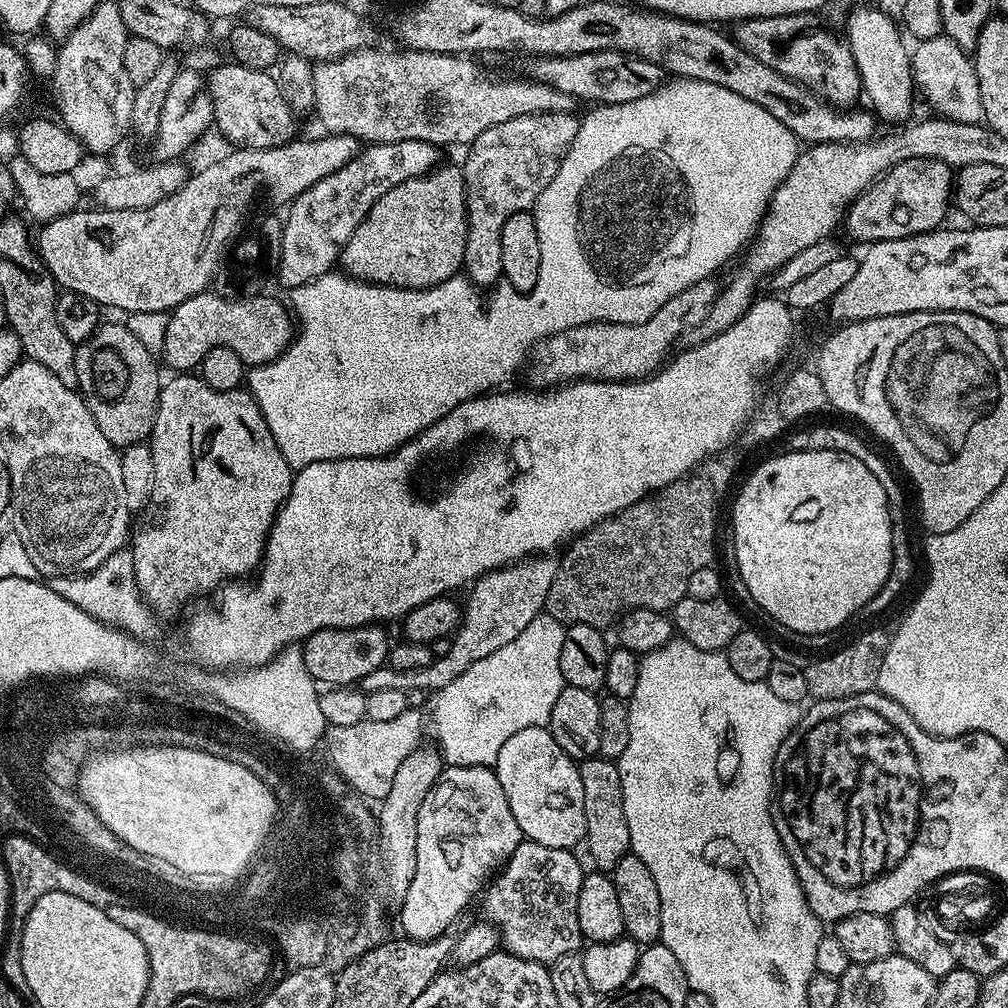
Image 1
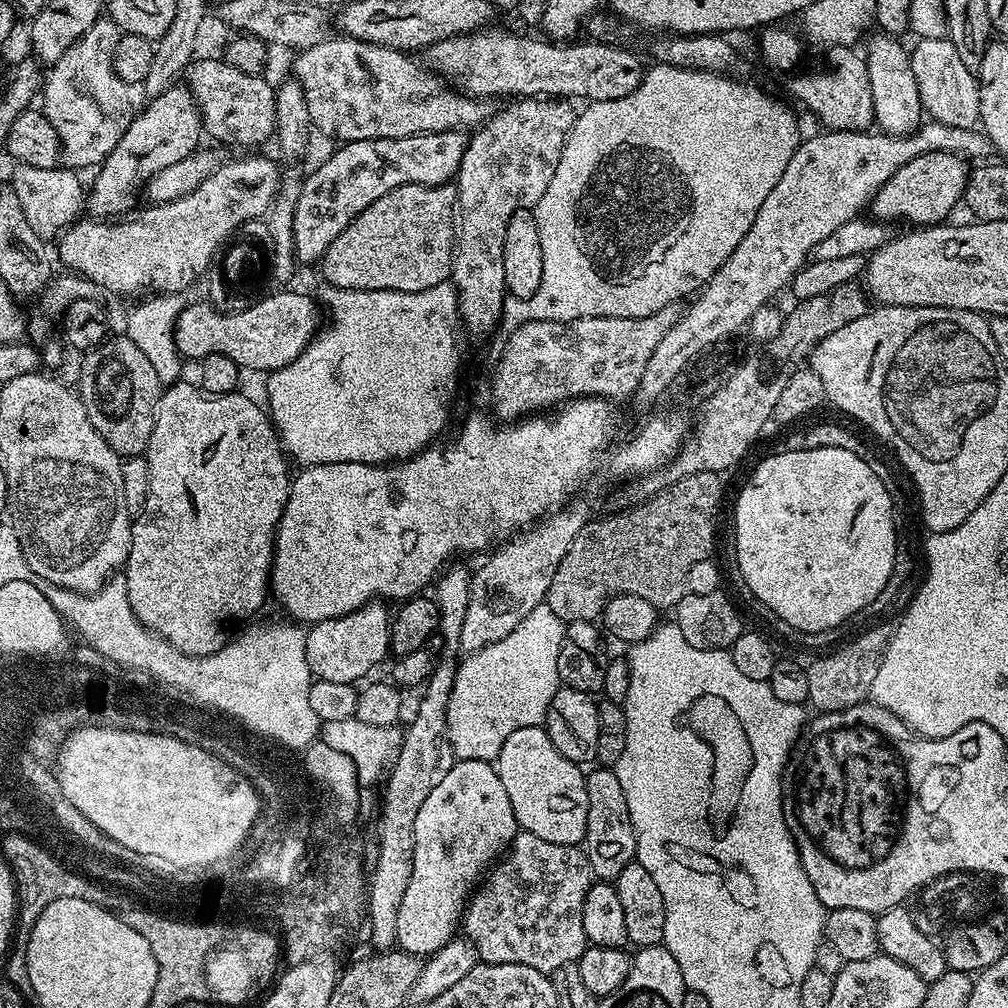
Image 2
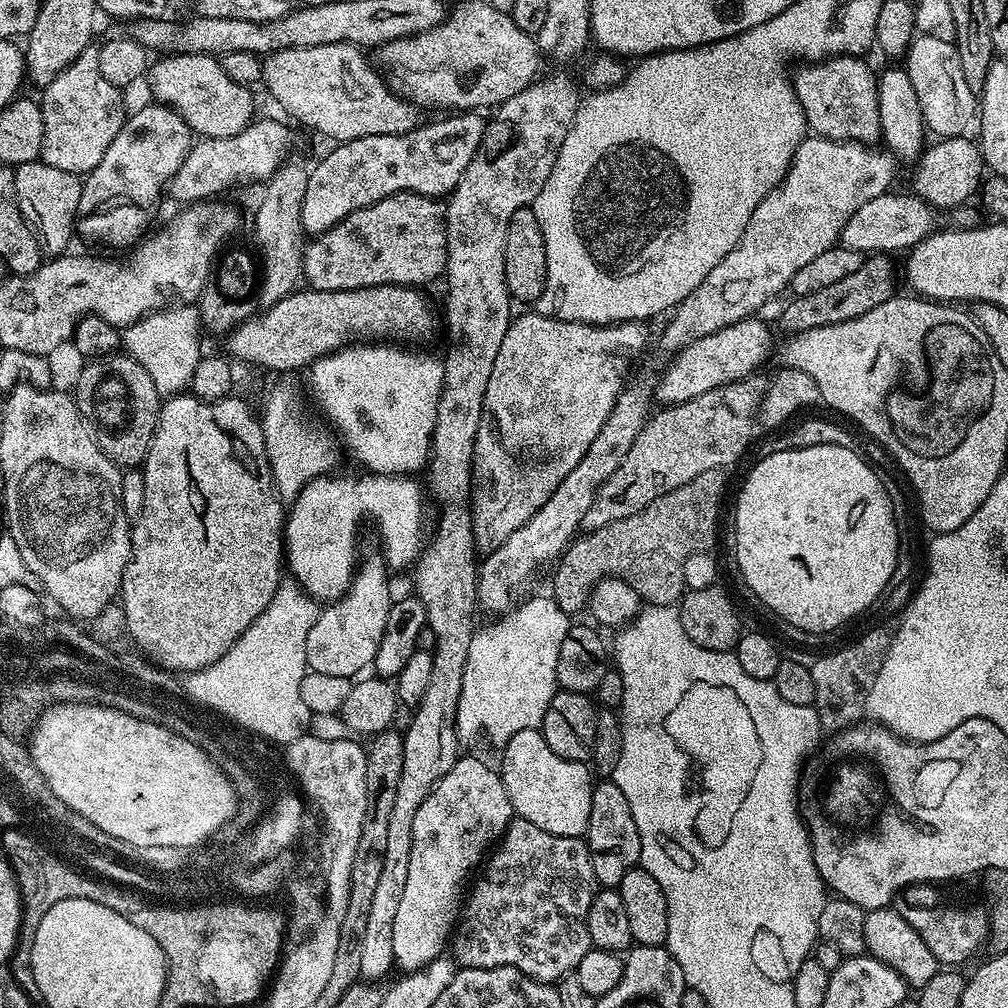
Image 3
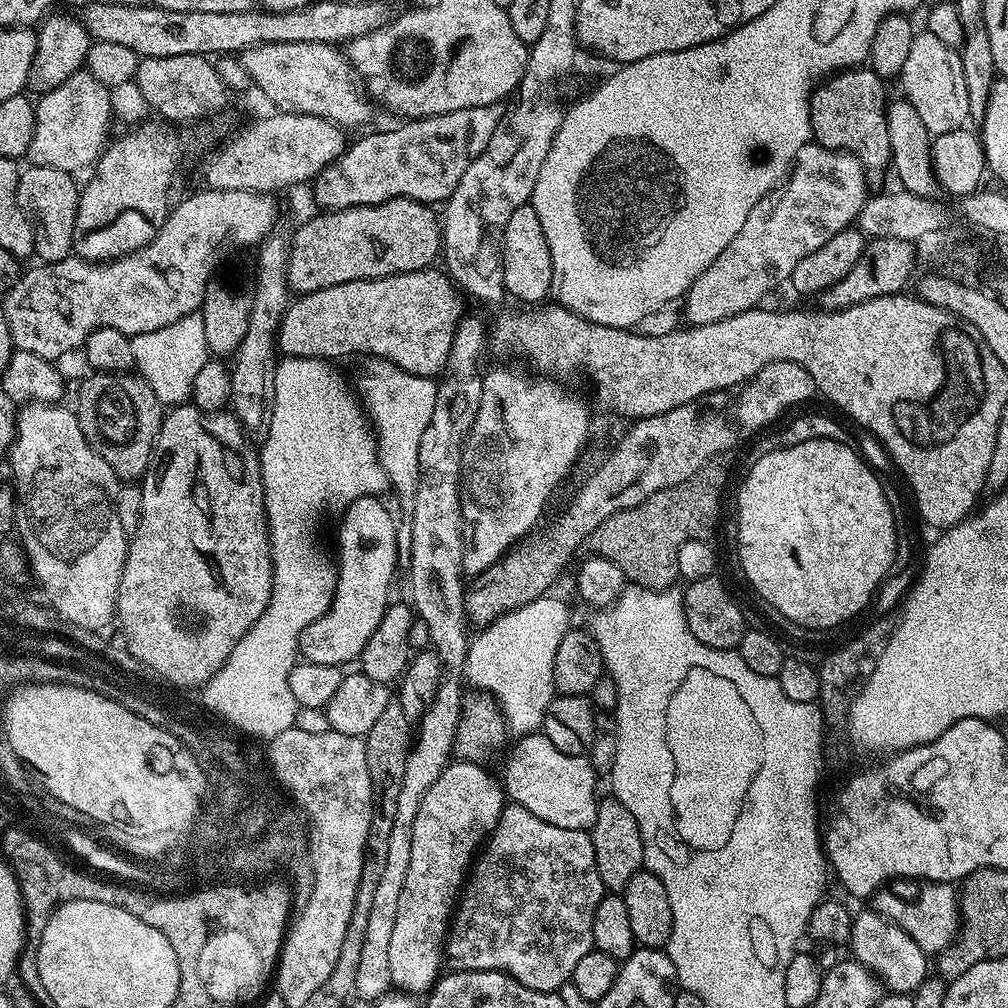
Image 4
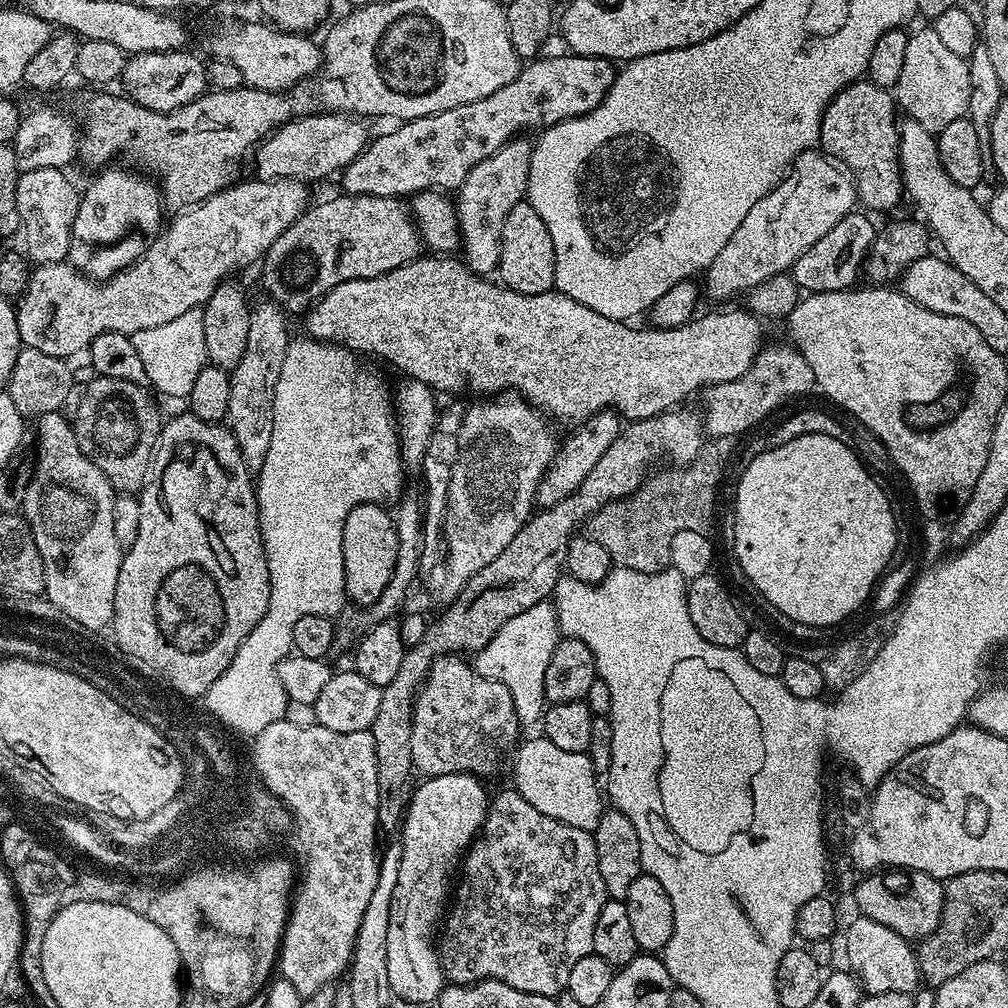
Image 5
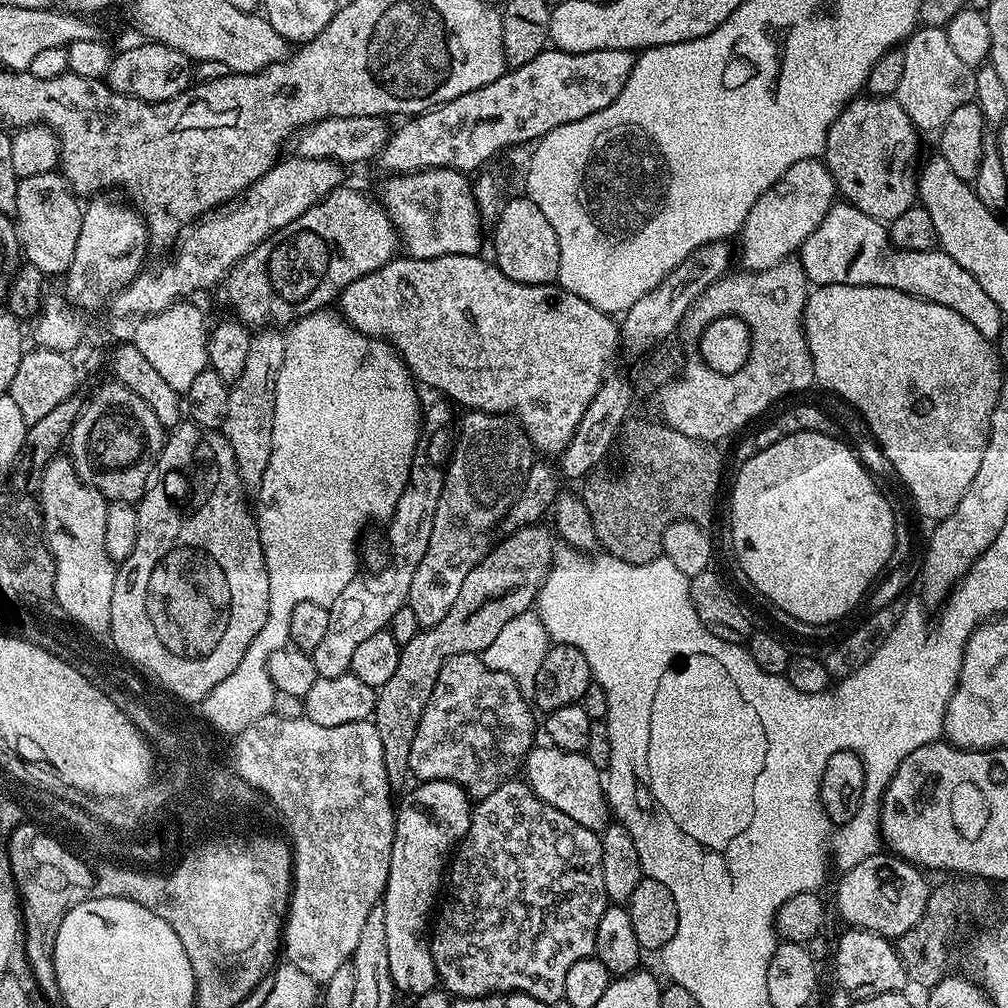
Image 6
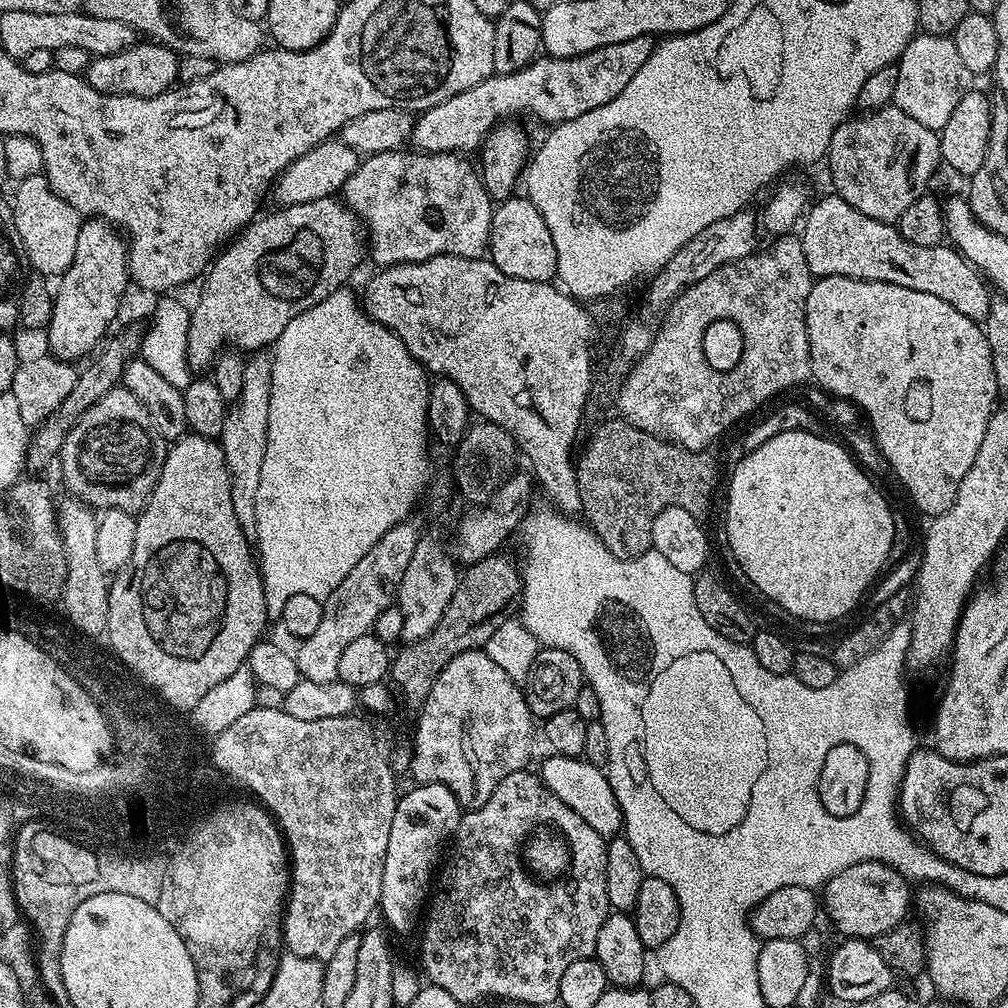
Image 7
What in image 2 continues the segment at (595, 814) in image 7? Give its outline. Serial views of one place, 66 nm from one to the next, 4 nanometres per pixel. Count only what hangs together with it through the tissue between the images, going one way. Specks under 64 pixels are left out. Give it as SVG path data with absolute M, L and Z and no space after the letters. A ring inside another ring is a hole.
M543 727L514 730L514 734L510 734L506 742L502 742L502 750L495 758L494 767L498 778L502 778L502 786L506 786L510 806L514 806L514 818L523 831L538 834L538 838L546 838L546 842L583 845L588 809L584 789L585 773L581 765L570 762L562 754L558 754L558 750L554 750L554 742L550 742Z

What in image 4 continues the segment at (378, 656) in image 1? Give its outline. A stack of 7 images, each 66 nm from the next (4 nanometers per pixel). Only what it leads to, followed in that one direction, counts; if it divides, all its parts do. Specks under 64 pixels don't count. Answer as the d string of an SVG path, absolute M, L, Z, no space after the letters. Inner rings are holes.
M363 496L343 509L340 520L340 536L344 540L356 540L356 596L337 595L328 608L327 614L310 622L300 635L299 655L309 664L322 666L345 666L359 661L362 650L374 634L378 622L382 622L382 614L388 609L390 597L388 591L392 588L392 575L396 572L396 520L392 512L383 504L380 496Z

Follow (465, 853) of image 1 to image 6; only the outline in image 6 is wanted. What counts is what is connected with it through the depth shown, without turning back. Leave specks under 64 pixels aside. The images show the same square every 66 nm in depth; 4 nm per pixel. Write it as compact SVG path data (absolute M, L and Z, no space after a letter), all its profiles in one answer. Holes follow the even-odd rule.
M425 780L415 786L417 788L409 787L395 805L390 874L382 897L392 987L397 993L405 992L411 998L424 996L438 984L434 960L428 949L430 917L437 907L450 857L470 826L474 807L462 786L452 780Z

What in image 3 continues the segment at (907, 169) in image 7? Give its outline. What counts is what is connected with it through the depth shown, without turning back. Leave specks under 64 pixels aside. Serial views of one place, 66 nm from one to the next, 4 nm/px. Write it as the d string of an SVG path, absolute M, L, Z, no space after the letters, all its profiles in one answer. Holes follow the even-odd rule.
M829 56L819 62L808 62L800 73L795 73L792 88L804 111L804 123L815 135L827 140L852 140L856 144L875 145L881 139L878 118L877 73L858 56Z

